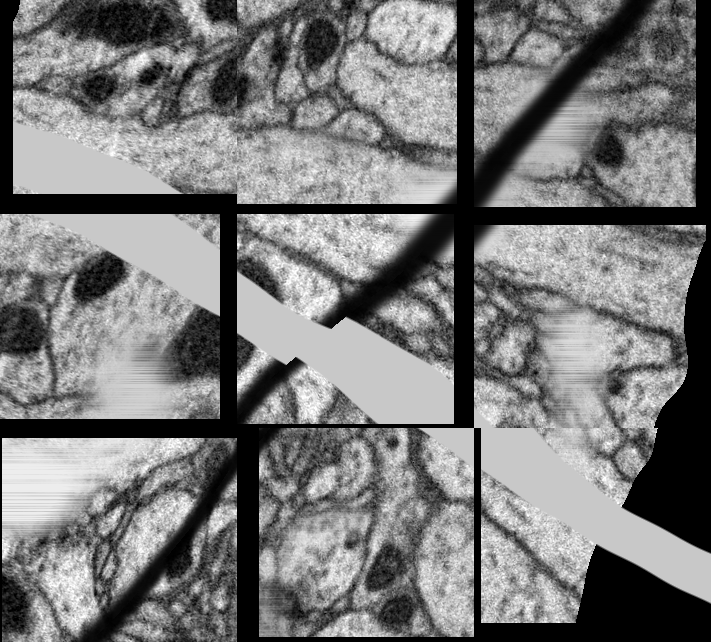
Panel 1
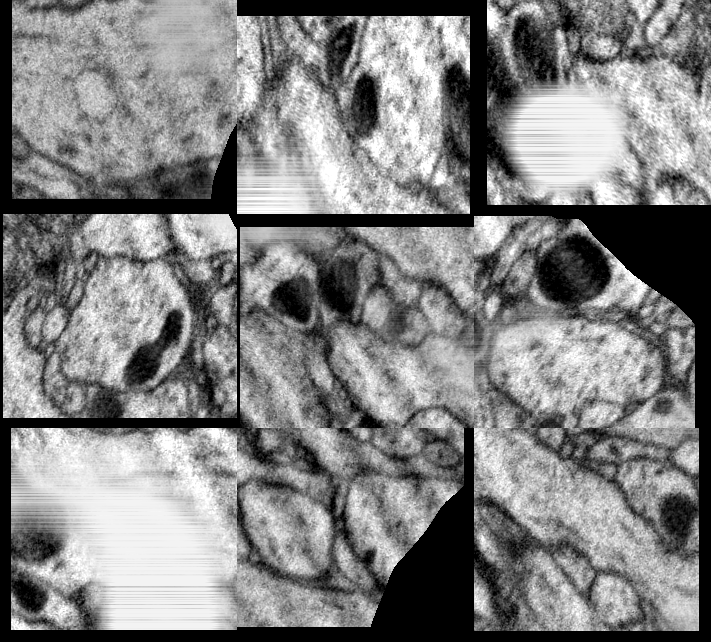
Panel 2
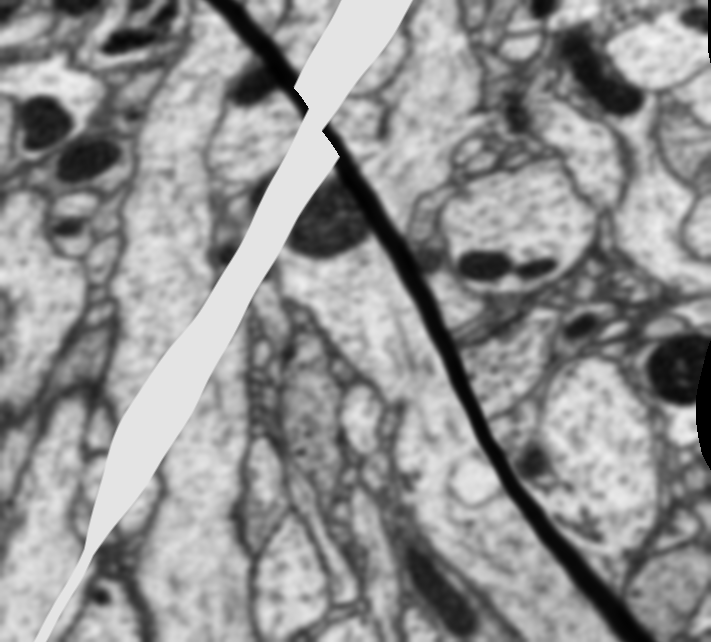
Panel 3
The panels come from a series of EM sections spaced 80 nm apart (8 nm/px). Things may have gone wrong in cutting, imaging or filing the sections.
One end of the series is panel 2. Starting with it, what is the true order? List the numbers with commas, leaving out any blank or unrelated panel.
2, 3, 1

